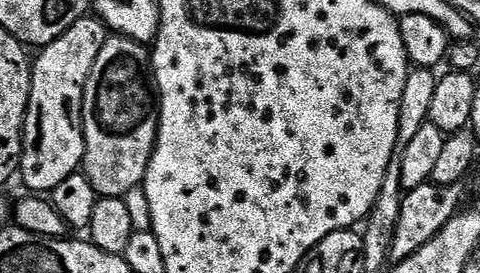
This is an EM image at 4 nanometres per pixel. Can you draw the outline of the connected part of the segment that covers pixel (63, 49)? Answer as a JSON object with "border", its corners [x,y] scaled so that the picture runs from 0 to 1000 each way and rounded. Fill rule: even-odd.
{"border":[[[175,62],[71,205],[65,337],[48,432],[48,557],[35,615],[58,703],[104,707],[135,648],[171,615],[173,564],[181,557],[173,513],[173,330],[225,139],[227,110],[213,73]]]}

